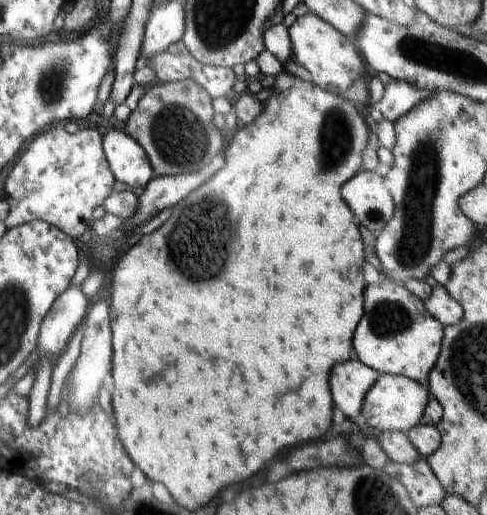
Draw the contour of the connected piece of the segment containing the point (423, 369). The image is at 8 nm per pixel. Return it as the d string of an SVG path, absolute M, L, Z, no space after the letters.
M389 277L377 286L365 288L365 314L355 330L353 348L359 360L378 373L401 375L416 380L426 388L430 372L439 356L444 326L425 308L424 301Z

